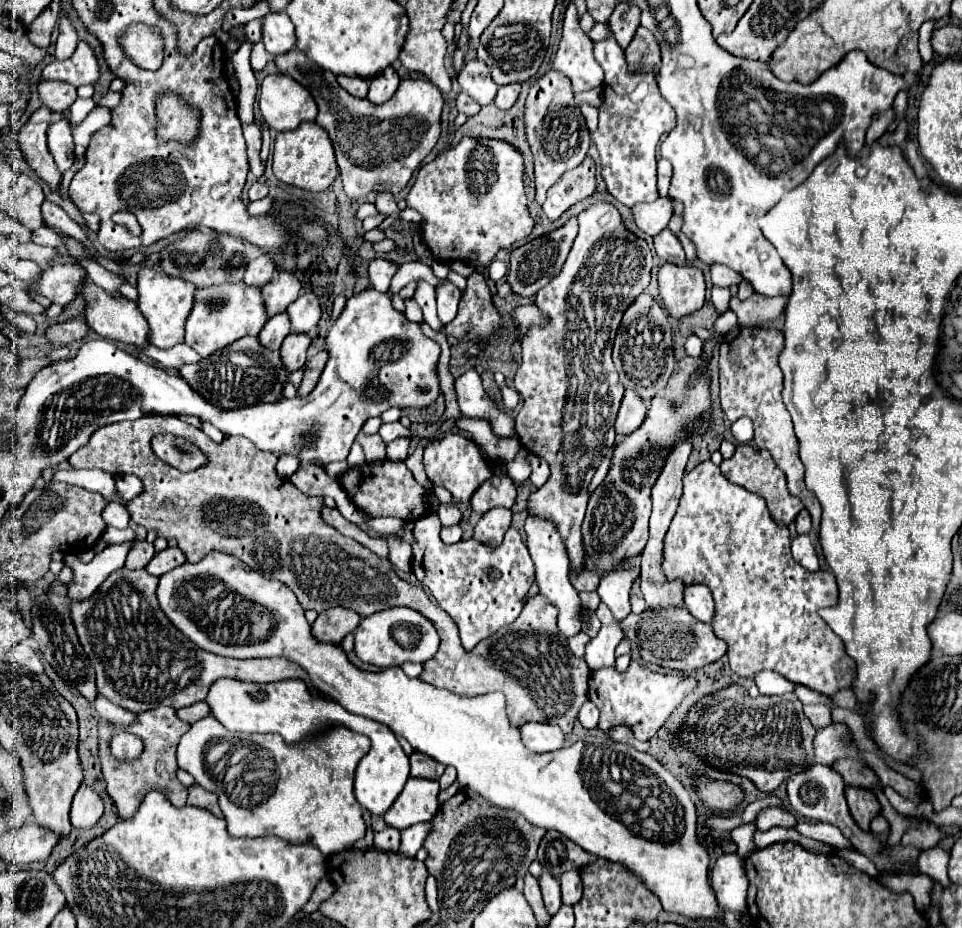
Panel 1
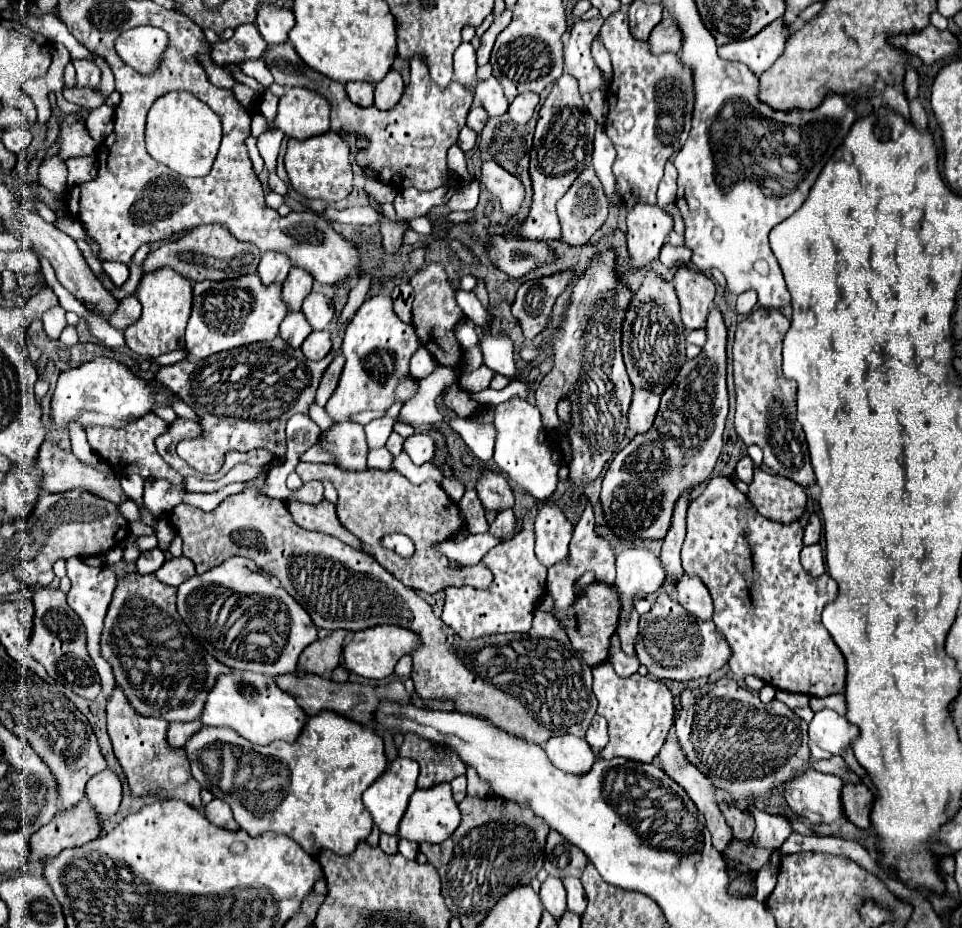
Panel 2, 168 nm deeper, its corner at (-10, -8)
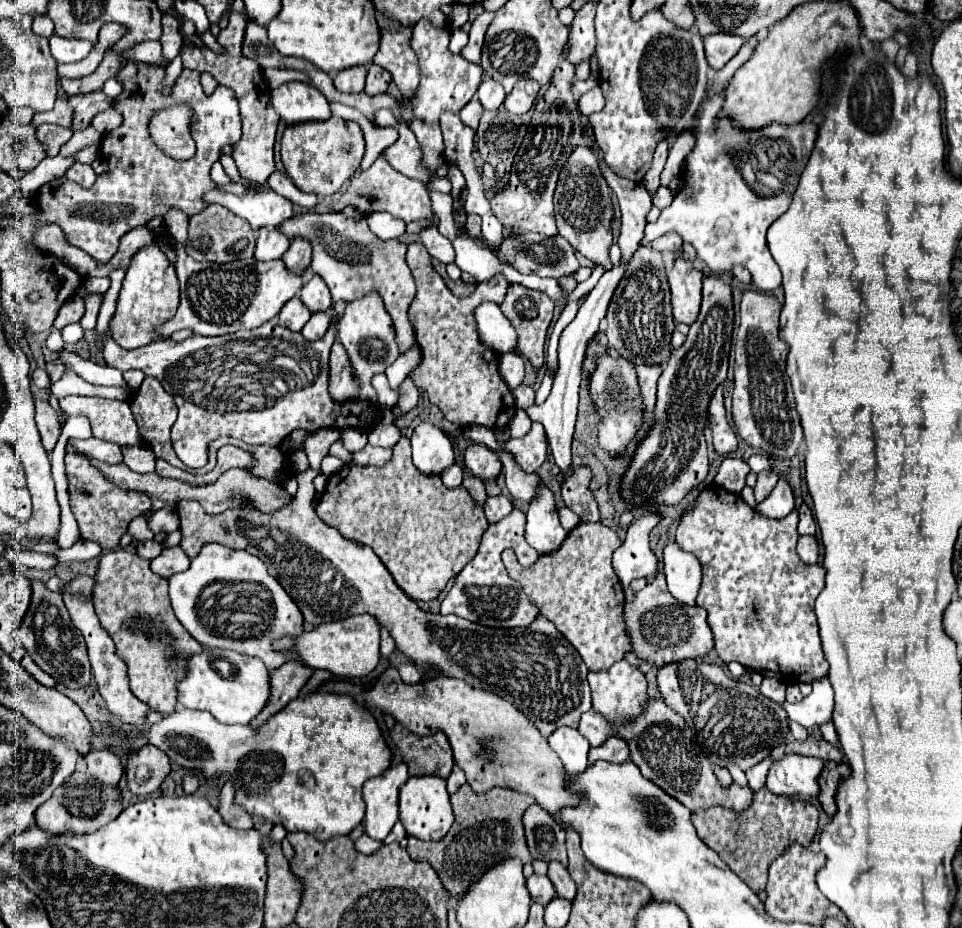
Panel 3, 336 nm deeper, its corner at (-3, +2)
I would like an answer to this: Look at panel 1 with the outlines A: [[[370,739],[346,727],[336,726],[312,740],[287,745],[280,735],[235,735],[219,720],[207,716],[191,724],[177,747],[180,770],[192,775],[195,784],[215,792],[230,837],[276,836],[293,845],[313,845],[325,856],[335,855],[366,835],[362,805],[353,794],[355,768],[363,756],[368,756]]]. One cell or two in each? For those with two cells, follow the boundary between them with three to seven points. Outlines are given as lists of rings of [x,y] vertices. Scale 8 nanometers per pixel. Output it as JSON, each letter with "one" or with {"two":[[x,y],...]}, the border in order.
{"A":"one"}

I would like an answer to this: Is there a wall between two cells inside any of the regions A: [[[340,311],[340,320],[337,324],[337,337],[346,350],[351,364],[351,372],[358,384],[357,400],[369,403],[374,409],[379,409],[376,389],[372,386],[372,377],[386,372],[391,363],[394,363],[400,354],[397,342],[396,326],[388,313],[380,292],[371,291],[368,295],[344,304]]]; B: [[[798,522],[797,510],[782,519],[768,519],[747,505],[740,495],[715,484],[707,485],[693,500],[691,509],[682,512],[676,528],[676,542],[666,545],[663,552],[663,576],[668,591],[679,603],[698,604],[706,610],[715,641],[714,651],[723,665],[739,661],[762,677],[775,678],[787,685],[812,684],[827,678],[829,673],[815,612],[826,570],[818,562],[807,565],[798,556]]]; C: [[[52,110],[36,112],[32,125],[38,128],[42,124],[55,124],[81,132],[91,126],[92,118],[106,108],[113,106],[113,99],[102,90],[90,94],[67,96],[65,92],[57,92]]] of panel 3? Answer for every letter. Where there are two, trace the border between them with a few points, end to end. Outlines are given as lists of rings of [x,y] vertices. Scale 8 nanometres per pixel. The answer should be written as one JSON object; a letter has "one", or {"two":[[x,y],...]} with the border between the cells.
{"A":"one","B":{"two":[[674,542],[683,550],[691,552],[700,564],[700,585],[696,603]]},"C":{"two":[[68,97],[67,104],[73,110],[71,128]]}}

